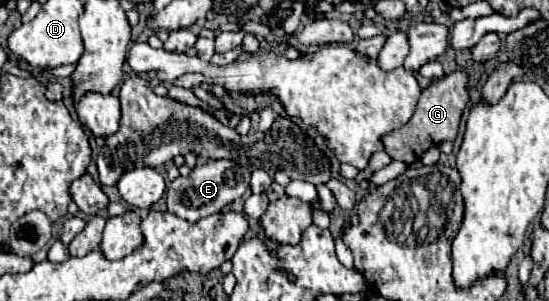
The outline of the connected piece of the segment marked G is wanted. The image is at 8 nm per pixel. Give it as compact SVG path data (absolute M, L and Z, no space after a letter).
M453 71L449 75L443 75L441 79L433 81L427 89L421 91L413 117L397 131L389 131L389 135L385 135L383 139L385 151L393 159L399 159L411 165L429 147L439 145L441 141L455 141L459 123L461 123L461 115L467 105L469 105L469 75L465 71Z

